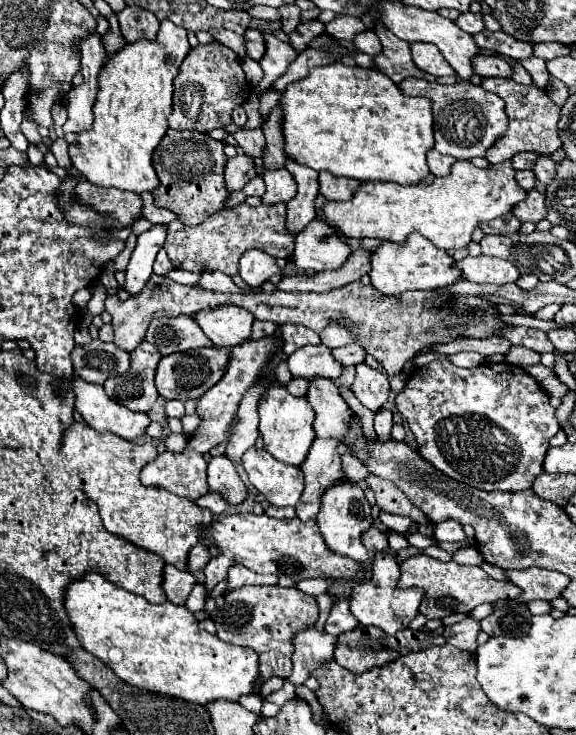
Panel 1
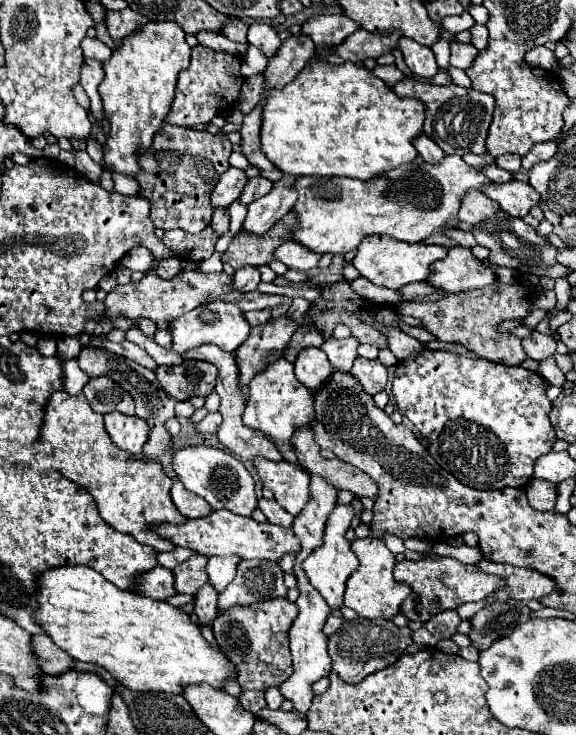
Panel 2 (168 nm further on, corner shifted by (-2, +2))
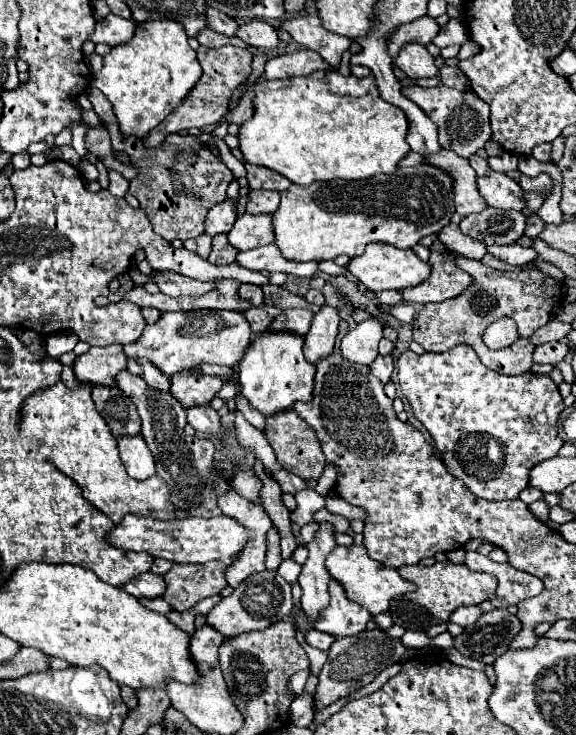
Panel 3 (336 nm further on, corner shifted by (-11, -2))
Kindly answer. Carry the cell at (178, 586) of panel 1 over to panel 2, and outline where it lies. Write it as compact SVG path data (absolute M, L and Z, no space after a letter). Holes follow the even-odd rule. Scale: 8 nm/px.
M156 565L148 573L142 573L138 577L138 581L136 581L136 591L140 595L160 599L160 601L166 601L168 597L176 595L178 591L174 589L174 573L172 573L172 569Z

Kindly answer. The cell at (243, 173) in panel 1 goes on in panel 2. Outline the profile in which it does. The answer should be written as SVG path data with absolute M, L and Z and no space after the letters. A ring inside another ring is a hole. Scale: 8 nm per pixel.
M228 167L226 173L222 173L220 181L216 183L212 191L212 205L214 207L228 207L232 201L236 201L248 181L248 175L244 169Z

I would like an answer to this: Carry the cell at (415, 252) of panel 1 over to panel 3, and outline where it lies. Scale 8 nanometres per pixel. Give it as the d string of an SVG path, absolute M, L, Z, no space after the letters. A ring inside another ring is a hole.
M367 245L365 253L351 259L347 265L349 273L363 283L371 291L385 291L385 289L403 289L403 287L415 287L421 281L425 281L431 273L429 263L421 261L411 249L395 249L391 245Z

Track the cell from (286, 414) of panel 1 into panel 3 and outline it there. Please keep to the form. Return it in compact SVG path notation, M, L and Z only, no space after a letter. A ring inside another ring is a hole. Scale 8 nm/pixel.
M265 331L257 335L239 361L239 383L243 395L249 403L261 411L265 417L271 417L279 411L287 411L295 401L311 401L313 393L315 365L311 365L303 355L303 337L295 333L273 333Z

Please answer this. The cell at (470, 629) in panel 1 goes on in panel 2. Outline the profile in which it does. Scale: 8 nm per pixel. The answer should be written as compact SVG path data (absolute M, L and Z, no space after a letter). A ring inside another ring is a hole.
M442 611L434 619L424 623L422 629L414 631L412 637L416 643L428 643L434 647L442 637L450 639L452 635L456 635L458 625L460 625L460 617L456 611Z

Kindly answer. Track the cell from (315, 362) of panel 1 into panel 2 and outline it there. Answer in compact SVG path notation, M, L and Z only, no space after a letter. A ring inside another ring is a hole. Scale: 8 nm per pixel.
M348 337L348 339L326 339L322 343L322 351L328 355L328 361L334 369L342 369L342 371L350 371L352 369L352 363L354 359L358 357L356 349L358 349L358 341L354 337Z

